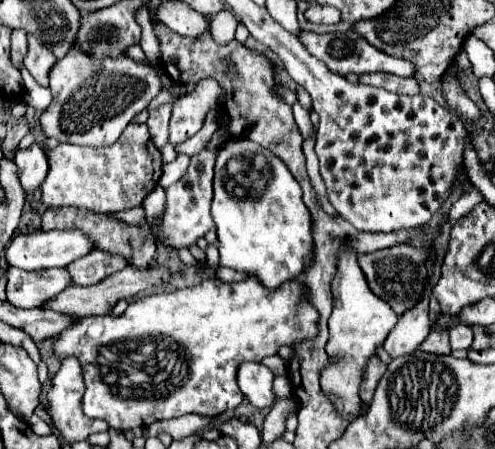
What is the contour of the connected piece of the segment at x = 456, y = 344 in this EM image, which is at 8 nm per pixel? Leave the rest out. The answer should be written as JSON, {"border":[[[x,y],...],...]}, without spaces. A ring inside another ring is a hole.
{"border":[[[454,326],[450,332],[450,344],[452,344],[452,350],[458,350],[458,348],[470,348],[470,328],[468,326]]]}

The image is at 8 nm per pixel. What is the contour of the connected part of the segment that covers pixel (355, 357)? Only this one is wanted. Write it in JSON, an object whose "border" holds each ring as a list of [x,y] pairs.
{"border":[[[350,250],[342,252],[342,256],[340,256],[338,272],[332,280],[332,294],[334,294],[334,310],[328,320],[330,340],[326,344],[326,352],[330,356],[338,358],[338,362],[322,370],[320,384],[322,384],[322,390],[334,402],[336,410],[342,416],[350,418],[360,406],[358,386],[360,386],[362,368],[366,366],[368,358],[376,352],[376,346],[386,340],[388,332],[398,322],[398,316],[386,302],[380,302],[380,298],[376,298],[376,294],[372,294],[372,290],[366,284],[364,272],[360,270],[360,266],[356,262],[356,256]]]}

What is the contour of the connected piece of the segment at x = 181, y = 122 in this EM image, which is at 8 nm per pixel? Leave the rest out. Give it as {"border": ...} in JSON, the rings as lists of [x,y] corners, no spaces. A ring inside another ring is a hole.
{"border":[[[202,80],[196,84],[194,92],[178,96],[172,102],[170,142],[178,144],[194,136],[202,128],[206,114],[220,106],[220,98],[220,86],[216,86],[212,80]]]}

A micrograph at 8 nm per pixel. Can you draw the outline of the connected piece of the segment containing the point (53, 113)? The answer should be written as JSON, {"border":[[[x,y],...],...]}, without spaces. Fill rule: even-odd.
{"border":[[[72,48],[50,70],[52,104],[40,116],[42,132],[58,142],[78,146],[106,146],[116,142],[136,112],[162,90],[162,78],[154,64],[136,62],[130,56],[92,56],[80,48]]]}

